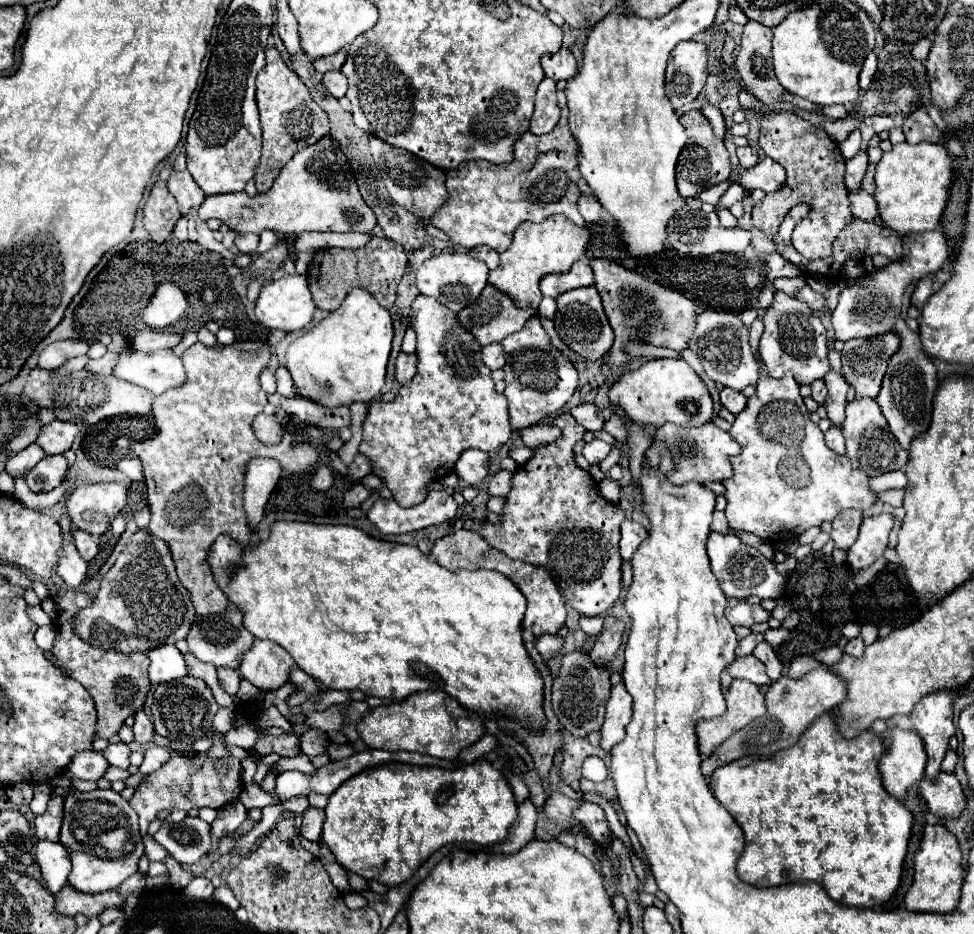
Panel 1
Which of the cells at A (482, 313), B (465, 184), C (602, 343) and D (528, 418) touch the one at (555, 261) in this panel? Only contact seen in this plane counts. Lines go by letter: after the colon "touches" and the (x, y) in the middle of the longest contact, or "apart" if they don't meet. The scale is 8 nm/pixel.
A: touches (512, 298)
B: touches (539, 222)
C: touches (561, 338)
D: touches (551, 341)

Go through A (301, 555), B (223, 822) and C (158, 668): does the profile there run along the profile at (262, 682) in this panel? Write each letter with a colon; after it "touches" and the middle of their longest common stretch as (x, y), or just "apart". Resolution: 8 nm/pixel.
A: touches (279, 645)
B: apart
C: apart

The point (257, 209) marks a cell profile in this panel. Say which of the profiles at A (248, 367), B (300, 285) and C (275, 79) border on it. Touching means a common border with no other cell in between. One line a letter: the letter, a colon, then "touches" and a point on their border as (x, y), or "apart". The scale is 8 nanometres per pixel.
A: apart
B: apart
C: touches (290, 159)

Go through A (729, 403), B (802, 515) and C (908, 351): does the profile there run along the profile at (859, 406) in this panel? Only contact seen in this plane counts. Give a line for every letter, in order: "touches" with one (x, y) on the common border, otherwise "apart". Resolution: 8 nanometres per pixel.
A: apart
B: touches (854, 467)
C: touches (888, 426)

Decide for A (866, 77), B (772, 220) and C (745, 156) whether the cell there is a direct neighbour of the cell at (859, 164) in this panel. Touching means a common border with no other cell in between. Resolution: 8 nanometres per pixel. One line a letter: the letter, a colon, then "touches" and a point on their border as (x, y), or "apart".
A: apart
B: touches (844, 178)
C: apart

